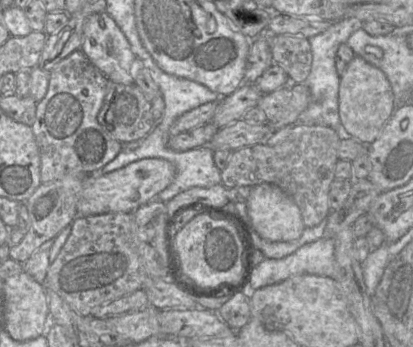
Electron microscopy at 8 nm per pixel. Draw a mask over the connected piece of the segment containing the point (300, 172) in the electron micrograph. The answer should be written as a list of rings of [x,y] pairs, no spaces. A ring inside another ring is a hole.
[[[294,124],[289,135],[275,146],[258,143],[242,147],[232,152],[225,169],[221,171],[222,184],[227,189],[254,186],[269,183],[285,191],[299,207],[305,227],[314,227],[320,224],[330,213],[329,190],[335,179],[335,166],[339,161],[337,150],[341,138],[329,126]]]

